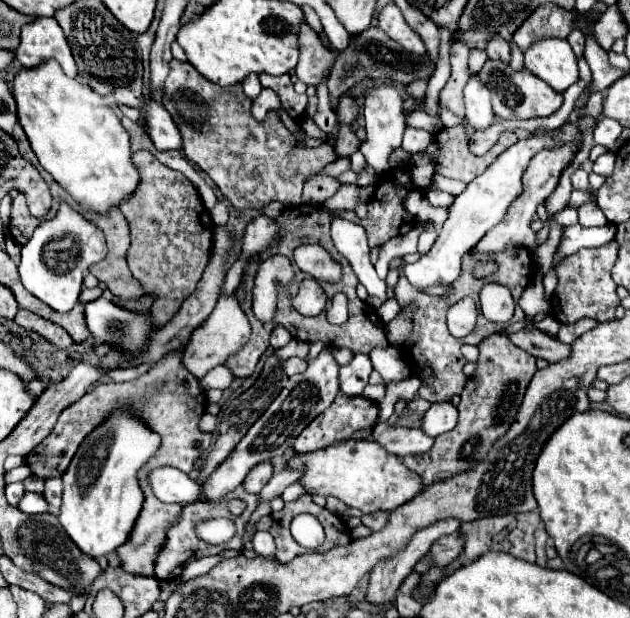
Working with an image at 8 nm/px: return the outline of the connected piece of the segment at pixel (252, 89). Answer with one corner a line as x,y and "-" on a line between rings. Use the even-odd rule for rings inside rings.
251,73
245,81
243,81
243,91
247,93
247,97
251,97
251,99
255,99
259,93
261,93
261,83
259,83
259,75
255,75
255,73

